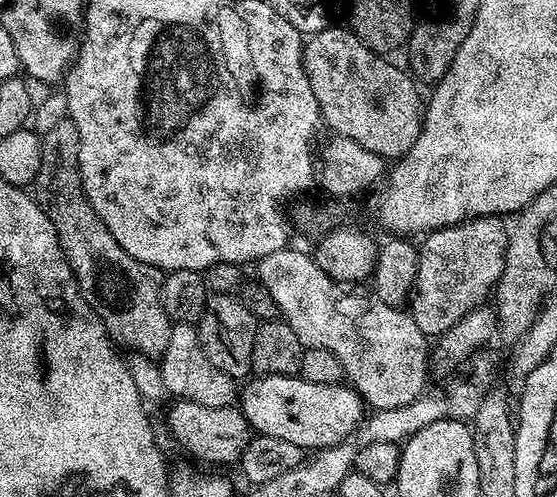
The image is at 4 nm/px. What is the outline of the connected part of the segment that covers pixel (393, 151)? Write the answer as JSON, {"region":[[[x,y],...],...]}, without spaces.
{"region":[[[331,25],[309,36],[303,44],[302,60],[316,101],[321,107],[323,124],[330,127],[333,134],[348,137],[385,159],[399,159],[410,151],[422,128],[426,103],[417,80],[405,68],[402,70],[390,63],[389,58],[373,52],[344,25]]]}

